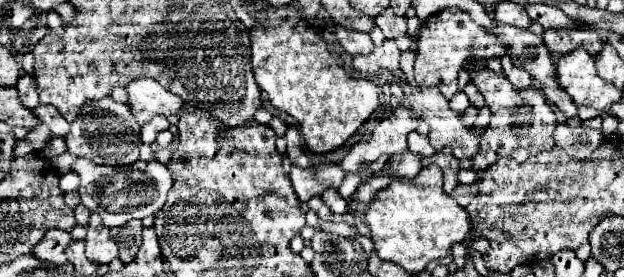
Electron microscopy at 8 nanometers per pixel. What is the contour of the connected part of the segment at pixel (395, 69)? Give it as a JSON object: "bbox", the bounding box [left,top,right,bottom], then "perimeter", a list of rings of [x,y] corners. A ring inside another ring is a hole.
{"bbox":[354,40,402,77],"perimeter":[[[386,40],[380,48],[374,48],[368,56],[354,56],[354,70],[370,76],[380,76],[380,70],[388,70],[395,77],[402,76],[400,69],[400,52],[396,48],[394,40]]]}

